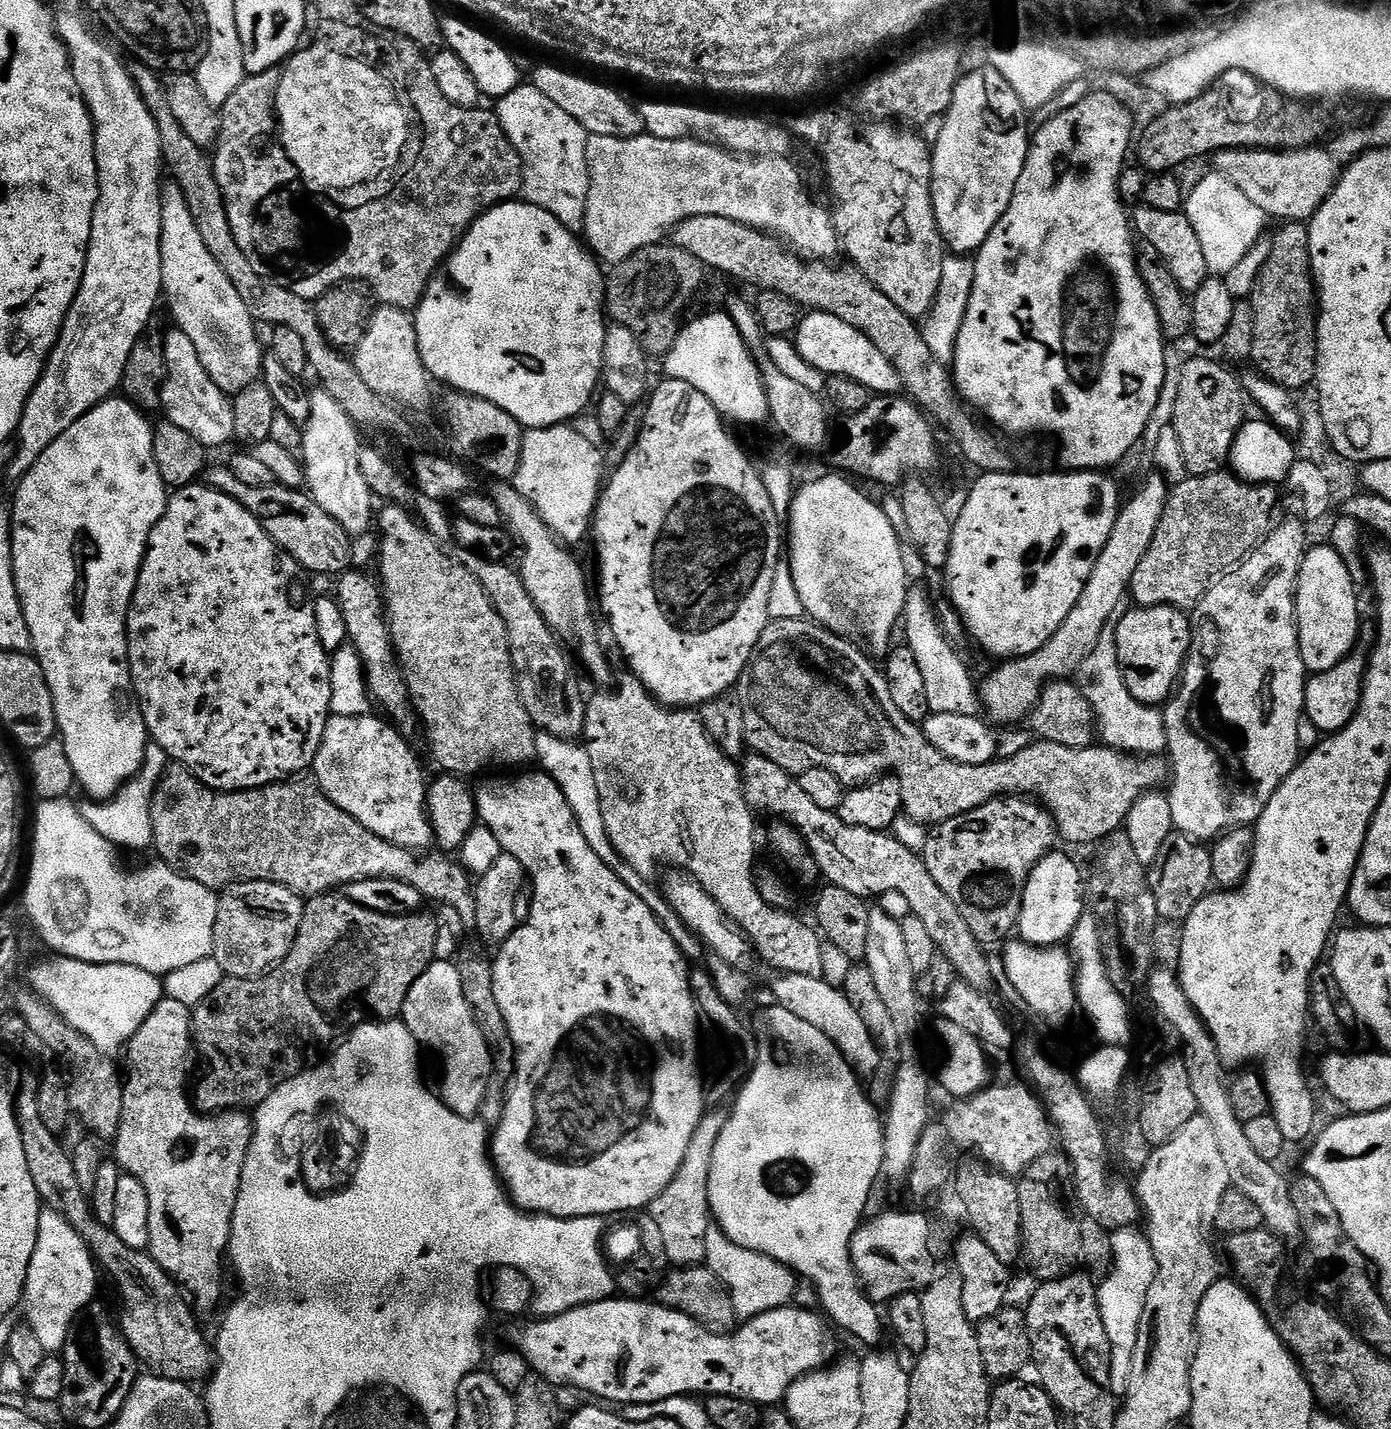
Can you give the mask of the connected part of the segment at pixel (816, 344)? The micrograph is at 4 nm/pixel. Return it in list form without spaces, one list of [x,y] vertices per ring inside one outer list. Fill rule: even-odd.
[[[809,311],[796,327],[794,343],[802,358],[826,377],[854,378],[854,382],[862,382],[862,386],[866,386],[874,394],[896,394],[901,391],[898,370],[890,366],[886,354],[882,354],[882,350],[878,350],[878,346],[870,342],[865,332],[850,326],[850,322],[834,314]]]

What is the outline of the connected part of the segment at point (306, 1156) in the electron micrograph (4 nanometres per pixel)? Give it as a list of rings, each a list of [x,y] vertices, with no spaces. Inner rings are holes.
[[[339,1102],[317,1105],[311,1114],[302,1117],[302,1131],[292,1178],[315,1199],[329,1200],[338,1190],[344,1190],[356,1174],[356,1154],[364,1150],[364,1142],[356,1134],[356,1126],[346,1120],[345,1107]]]

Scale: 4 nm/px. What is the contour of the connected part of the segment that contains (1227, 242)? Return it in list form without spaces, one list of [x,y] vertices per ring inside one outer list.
[[[1215,170],[1209,173],[1209,176],[1202,177],[1190,188],[1182,211],[1187,216],[1190,226],[1194,226],[1194,234],[1198,234],[1198,243],[1202,245],[1202,255],[1206,257],[1209,273],[1213,277],[1223,278],[1238,266],[1238,262],[1242,262],[1242,258],[1246,258],[1246,254],[1250,254],[1252,247],[1265,235],[1264,227],[1270,224],[1270,218],[1265,212],[1258,210],[1258,206],[1254,206],[1254,202],[1250,202],[1250,198],[1246,198],[1246,194],[1242,194],[1242,190],[1234,186],[1234,182],[1230,182],[1230,178]]]

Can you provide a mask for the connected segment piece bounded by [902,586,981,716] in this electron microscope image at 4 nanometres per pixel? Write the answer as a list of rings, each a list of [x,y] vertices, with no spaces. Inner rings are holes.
[[[916,586],[909,587],[909,590],[908,590],[908,601],[906,602],[906,606],[904,607],[904,615],[902,617],[902,636],[903,636],[903,632],[904,632],[905,638],[908,639],[908,640],[905,640],[906,646],[914,654],[914,658],[918,658],[918,666],[920,669],[922,669],[922,678],[923,680],[926,681],[926,700],[928,702],[929,713],[945,712],[946,714],[966,714],[967,716],[977,715],[977,713],[981,711],[980,698],[978,695],[977,685],[974,683],[974,680],[972,684],[972,676],[970,673],[968,673],[968,668],[966,665],[964,665],[963,658],[960,657],[959,654],[956,653],[954,649],[952,649],[953,641],[950,639],[948,633],[944,631],[944,626],[940,622],[939,615],[937,615],[937,613],[934,611],[934,604],[932,608],[931,598],[928,597],[927,594],[924,593],[922,589],[916,588]]]

